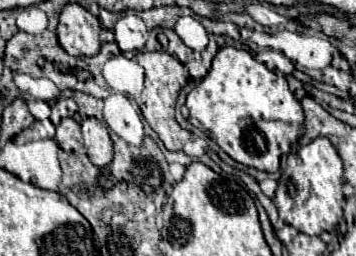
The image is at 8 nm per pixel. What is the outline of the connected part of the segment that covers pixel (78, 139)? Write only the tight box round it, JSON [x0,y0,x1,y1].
[54,118,82,152]

